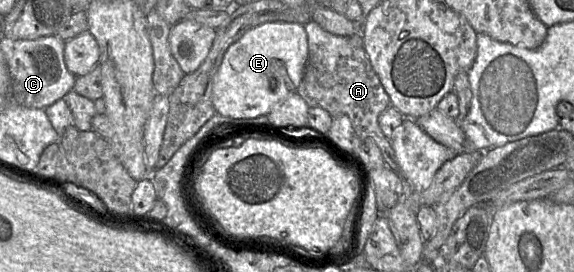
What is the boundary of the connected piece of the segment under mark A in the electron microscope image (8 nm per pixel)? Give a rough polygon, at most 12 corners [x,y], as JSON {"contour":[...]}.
{"contour":[[311,20],[297,93],[346,115],[399,173],[379,116],[391,106],[364,47]]}

